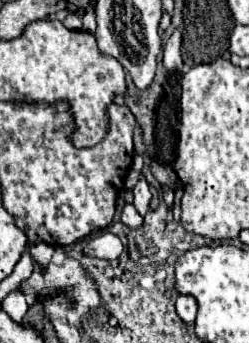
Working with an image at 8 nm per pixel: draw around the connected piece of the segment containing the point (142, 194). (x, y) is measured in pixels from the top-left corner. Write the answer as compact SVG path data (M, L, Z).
M141 178L141 180L135 184L133 194L135 194L133 206L137 208L137 212L139 212L141 216L145 216L147 210L149 210L149 202L151 202L151 190L149 190L149 184L147 184L145 178Z

